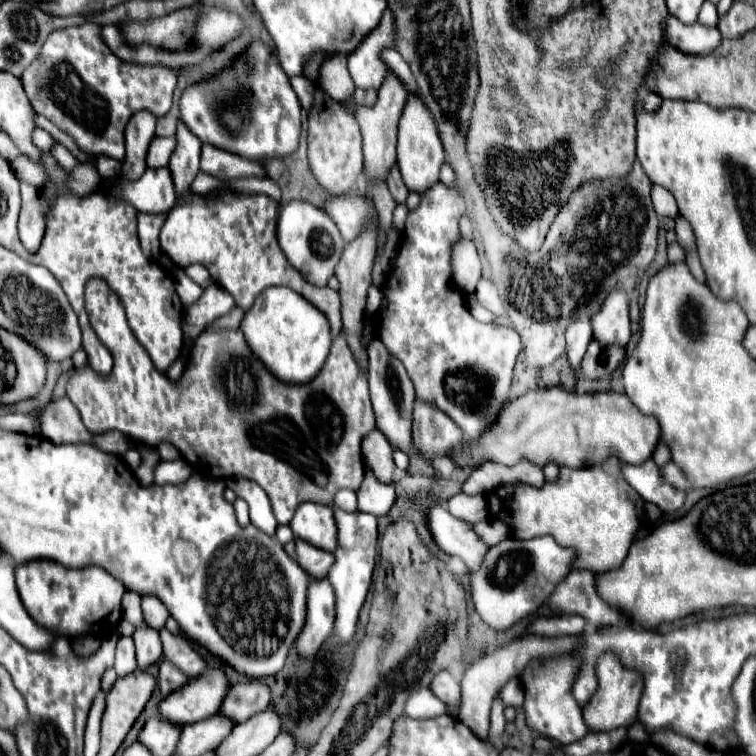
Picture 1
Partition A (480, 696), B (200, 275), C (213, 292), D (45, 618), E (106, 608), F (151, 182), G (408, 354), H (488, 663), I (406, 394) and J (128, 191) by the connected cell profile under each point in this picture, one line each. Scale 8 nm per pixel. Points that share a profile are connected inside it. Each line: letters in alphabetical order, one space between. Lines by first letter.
A H
B
C
D E
F J
G
I

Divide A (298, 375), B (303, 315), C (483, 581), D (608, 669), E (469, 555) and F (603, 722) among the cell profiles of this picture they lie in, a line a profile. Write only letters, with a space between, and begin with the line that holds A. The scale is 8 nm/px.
A B
C
D F
E

